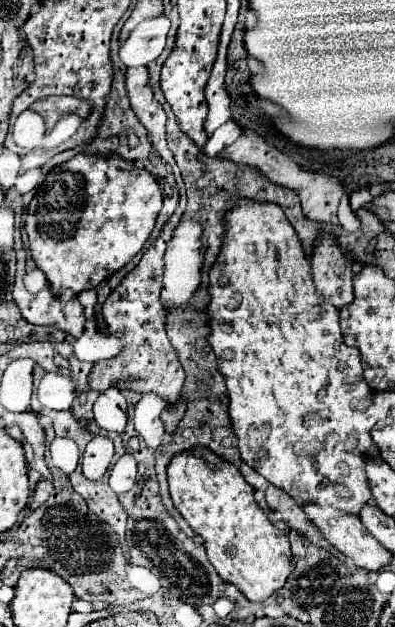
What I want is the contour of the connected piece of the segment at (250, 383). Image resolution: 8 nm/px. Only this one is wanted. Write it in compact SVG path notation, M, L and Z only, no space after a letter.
M232 201L224 211L222 225L224 237L216 263L210 269L208 285L208 343L226 383L228 415L238 437L240 457L294 499L324 499L340 511L358 515L372 497L364 473L364 457L378 453L370 437L370 429L376 423L370 404L372 389L362 377L360 353L344 345L338 309L316 293L306 253L280 205Z

